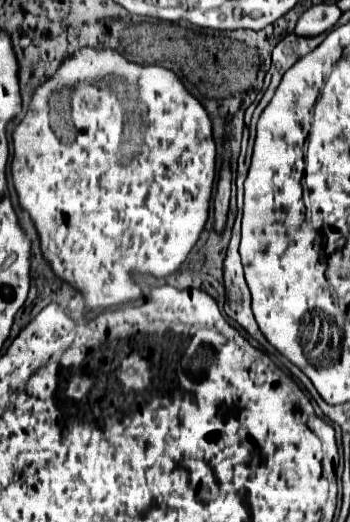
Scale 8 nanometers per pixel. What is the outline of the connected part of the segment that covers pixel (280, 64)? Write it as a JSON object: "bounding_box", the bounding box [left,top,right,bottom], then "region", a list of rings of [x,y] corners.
{"bounding_box":[270,33,326,87],"region":[[[294,33],[286,35],[272,51],[272,67],[270,67],[270,85],[276,87],[282,79],[282,75],[308,51],[312,51],[316,45],[322,43],[326,33],[318,37],[298,37]]]}

